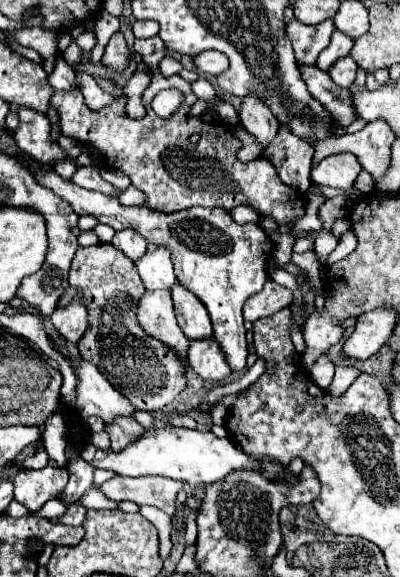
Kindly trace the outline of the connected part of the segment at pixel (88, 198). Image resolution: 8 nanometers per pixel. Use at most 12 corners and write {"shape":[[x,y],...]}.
{"shape":[[35,179],[115,231],[169,249],[179,285],[209,311],[245,371],[243,305],[267,283],[273,241],[223,209],[159,213]]}

